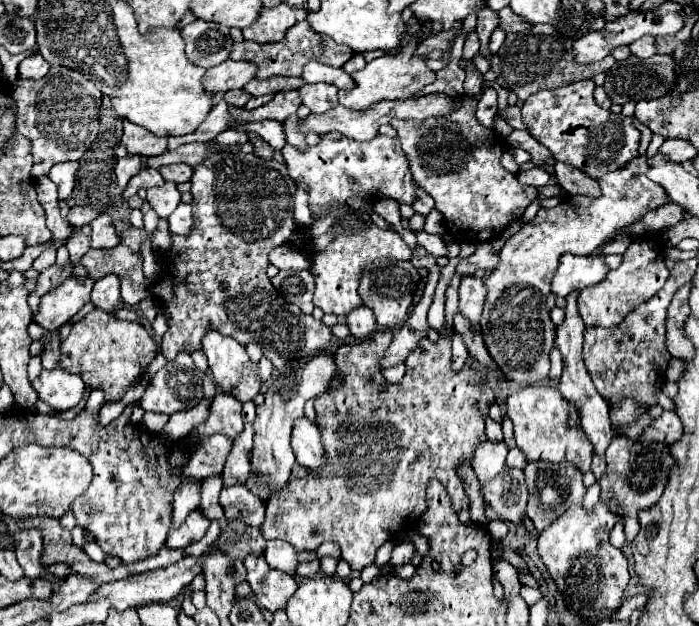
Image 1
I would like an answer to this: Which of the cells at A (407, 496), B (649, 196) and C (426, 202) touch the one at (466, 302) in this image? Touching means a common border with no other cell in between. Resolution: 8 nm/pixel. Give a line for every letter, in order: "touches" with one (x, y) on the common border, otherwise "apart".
A: touches (458, 293)
B: touches (484, 305)
C: apart

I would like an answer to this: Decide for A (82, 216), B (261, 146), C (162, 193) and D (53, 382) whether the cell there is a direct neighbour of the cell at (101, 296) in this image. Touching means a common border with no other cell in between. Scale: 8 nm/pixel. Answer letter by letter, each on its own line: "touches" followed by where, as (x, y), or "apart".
A: apart
B: apart
C: apart
D: apart

